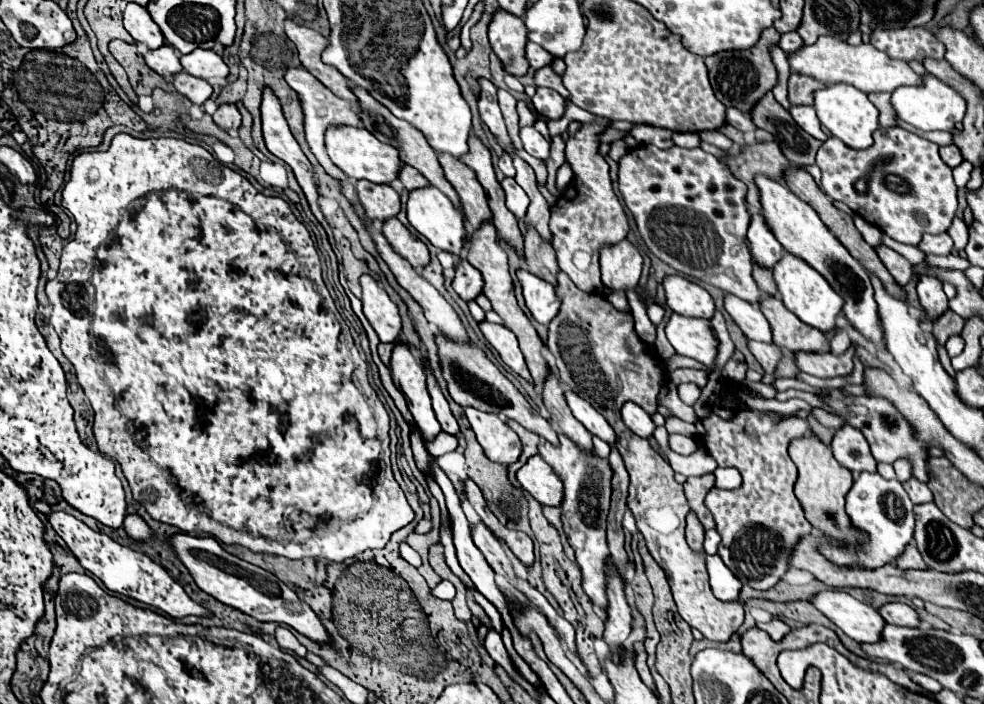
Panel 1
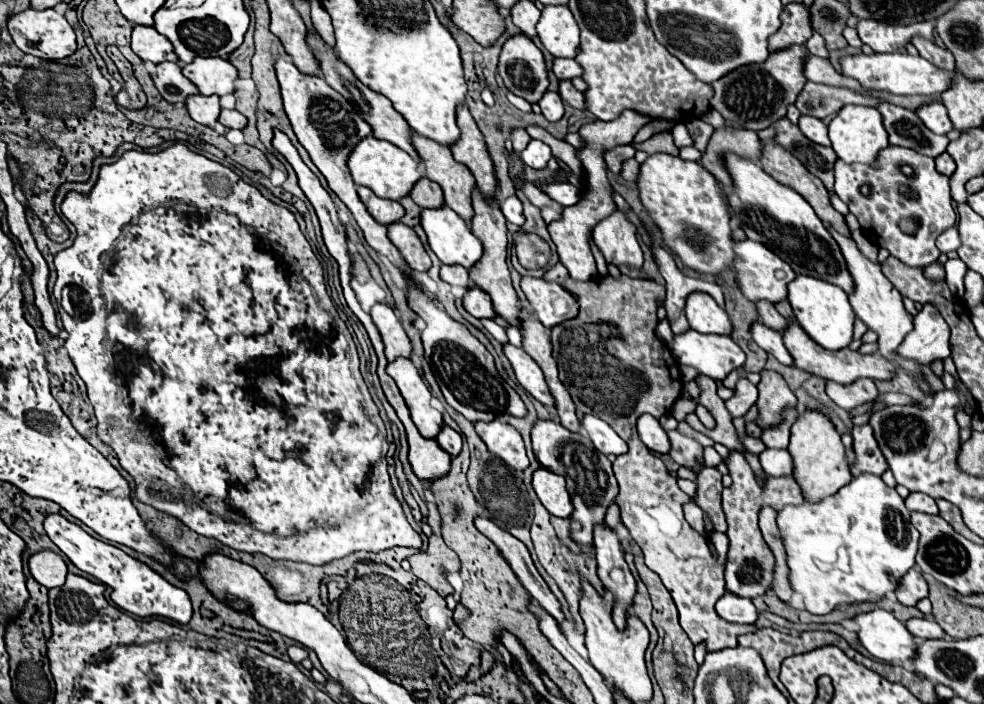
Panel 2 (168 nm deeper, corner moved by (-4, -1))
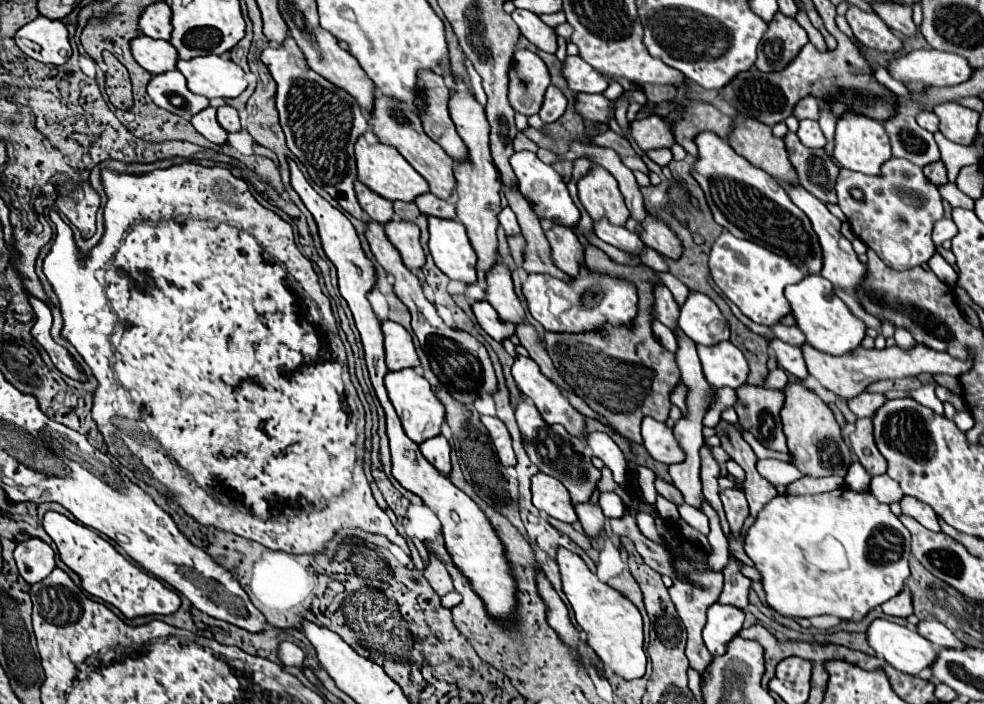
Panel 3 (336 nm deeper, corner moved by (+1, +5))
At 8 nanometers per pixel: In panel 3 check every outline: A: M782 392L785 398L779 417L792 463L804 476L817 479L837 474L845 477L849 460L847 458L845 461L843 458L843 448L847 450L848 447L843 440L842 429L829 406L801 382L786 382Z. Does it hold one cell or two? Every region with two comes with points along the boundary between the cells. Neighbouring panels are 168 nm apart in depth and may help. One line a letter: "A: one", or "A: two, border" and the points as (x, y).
A: one

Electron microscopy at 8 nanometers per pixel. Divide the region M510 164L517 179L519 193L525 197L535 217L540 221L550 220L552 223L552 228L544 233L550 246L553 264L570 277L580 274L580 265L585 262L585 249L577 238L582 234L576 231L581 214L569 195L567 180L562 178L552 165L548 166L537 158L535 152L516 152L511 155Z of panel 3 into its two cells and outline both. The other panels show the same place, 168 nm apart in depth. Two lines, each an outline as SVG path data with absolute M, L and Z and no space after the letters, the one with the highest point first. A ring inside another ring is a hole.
M526 150L516 152L511 155L510 164L517 179L519 193L525 197L529 206L531 206L531 210L535 213L535 217L540 221L550 220L552 225L571 229L575 235L581 236L582 234L576 231L581 218L580 209L569 195L566 186L567 180L562 178L552 165L548 166L537 158L535 152Z
M552 225L552 228L544 231L544 233L550 246L550 257L553 264L570 277L580 274L580 265L585 262L585 249L581 242L579 242L577 235L571 229L557 225Z

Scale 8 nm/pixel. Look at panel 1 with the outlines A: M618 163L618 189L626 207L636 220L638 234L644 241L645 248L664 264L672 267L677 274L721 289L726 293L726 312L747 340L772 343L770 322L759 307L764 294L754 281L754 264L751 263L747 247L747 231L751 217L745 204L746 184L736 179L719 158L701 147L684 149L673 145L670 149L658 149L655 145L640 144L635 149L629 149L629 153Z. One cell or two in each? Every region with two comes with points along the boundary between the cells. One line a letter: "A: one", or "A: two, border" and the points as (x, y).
A: two, border (726, 294), (734, 294), (758, 306)

